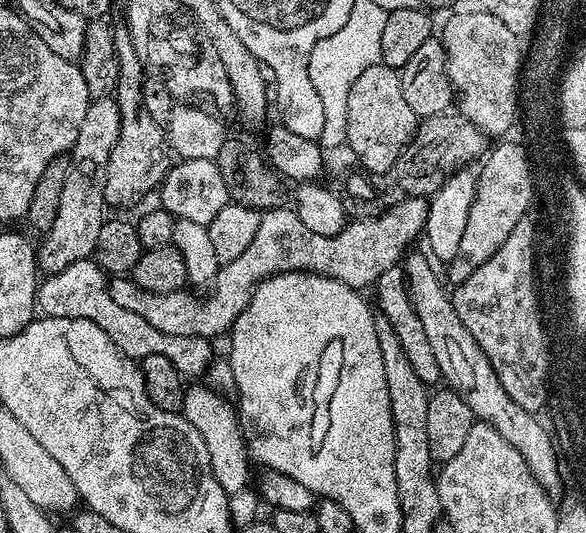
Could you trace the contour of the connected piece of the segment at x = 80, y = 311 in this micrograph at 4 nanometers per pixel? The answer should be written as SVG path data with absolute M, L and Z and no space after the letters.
M94 258L82 259L69 265L69 269L48 274L40 282L37 307L43 315L49 317L93 321L98 327L105 329L105 333L109 333L117 349L121 349L121 353L129 359L142 361L150 355L169 357L169 361L177 365L179 374L184 377L201 374L211 363L212 340L161 333L161 329L153 329L153 325L149 325L145 317L133 313L133 309L125 309L124 306L117 305L117 301L113 299L108 276Z

